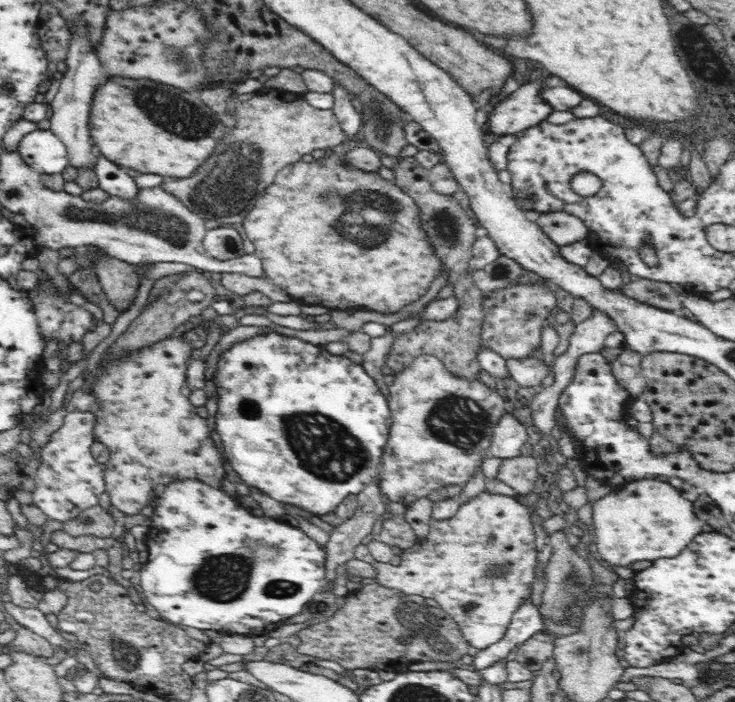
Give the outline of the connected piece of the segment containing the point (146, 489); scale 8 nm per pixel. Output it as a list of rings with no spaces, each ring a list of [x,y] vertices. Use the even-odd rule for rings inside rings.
[[[166,337],[154,346],[136,350],[128,356],[120,356],[110,366],[104,367],[95,378],[91,395],[100,402],[95,414],[95,441],[109,448],[110,458],[105,465],[105,492],[110,495],[111,504],[126,515],[147,512],[152,500],[150,490],[158,484],[192,478],[210,484],[222,486],[226,470],[222,470],[223,457],[218,446],[210,437],[206,420],[196,414],[196,407],[190,402],[191,392],[186,381],[187,363],[193,348],[181,337]]]

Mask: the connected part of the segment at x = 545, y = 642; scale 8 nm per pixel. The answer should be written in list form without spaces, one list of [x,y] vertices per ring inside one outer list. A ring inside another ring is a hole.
[[[547,630],[536,632],[526,642],[522,642],[514,648],[515,660],[523,664],[532,672],[540,670],[542,665],[553,656],[554,635]]]

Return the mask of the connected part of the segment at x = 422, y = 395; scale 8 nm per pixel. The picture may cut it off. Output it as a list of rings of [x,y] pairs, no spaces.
[[[430,354],[419,355],[402,372],[396,373],[388,389],[391,425],[378,477],[381,494],[388,496],[391,502],[402,502],[407,506],[426,498],[441,486],[467,483],[483,460],[489,457],[486,450],[490,446],[494,426],[506,413],[502,395],[480,379],[460,378]]]

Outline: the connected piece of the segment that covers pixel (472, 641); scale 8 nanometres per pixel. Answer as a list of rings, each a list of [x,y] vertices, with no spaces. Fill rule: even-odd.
[[[484,491],[474,500],[462,503],[452,517],[431,518],[429,533],[425,538],[418,538],[412,546],[403,549],[398,566],[392,566],[391,563],[382,564],[374,557],[368,558],[366,562],[375,568],[373,580],[378,584],[396,591],[400,590],[407,595],[436,600],[440,611],[454,619],[467,642],[478,650],[484,650],[504,638],[514,613],[530,599],[536,556],[539,554],[534,543],[534,524],[530,514],[528,507],[517,502],[514,497]]]

